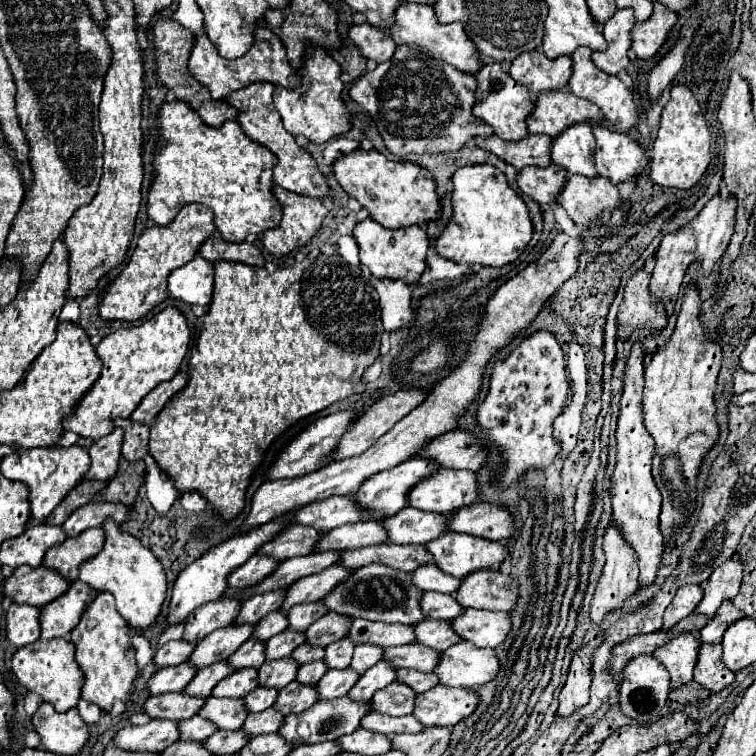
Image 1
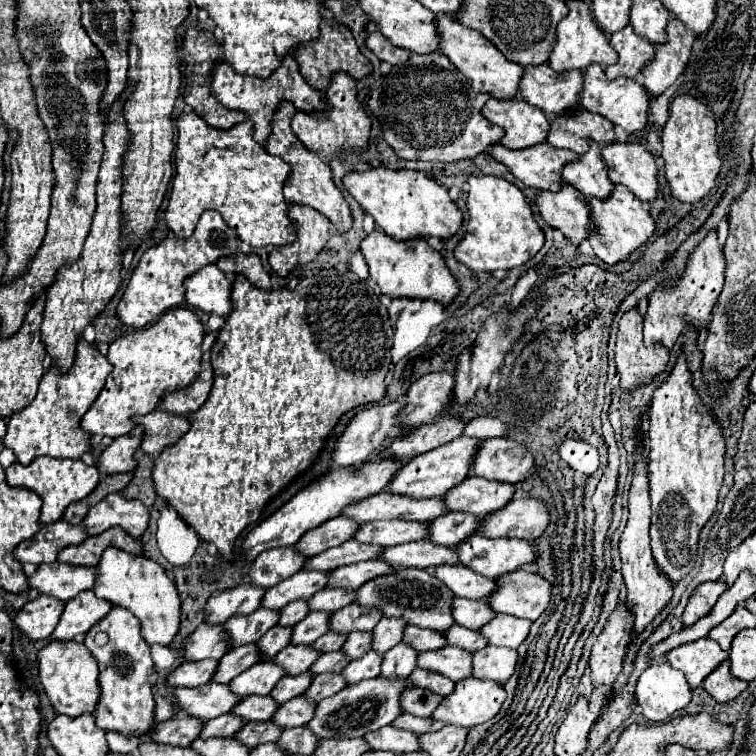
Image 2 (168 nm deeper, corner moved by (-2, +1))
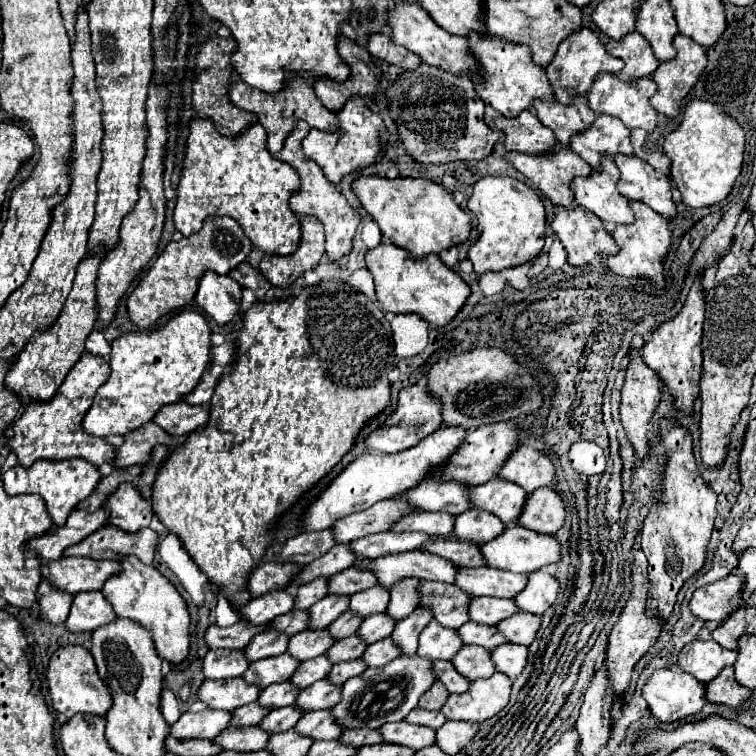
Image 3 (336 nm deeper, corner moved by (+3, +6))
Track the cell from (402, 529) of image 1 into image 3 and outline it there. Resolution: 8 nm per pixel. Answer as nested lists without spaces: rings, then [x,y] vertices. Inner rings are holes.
[[[470,508],[470,510],[454,516],[452,536],[456,540],[472,540],[476,544],[484,544],[484,542],[496,538],[504,528],[506,526],[490,512]]]

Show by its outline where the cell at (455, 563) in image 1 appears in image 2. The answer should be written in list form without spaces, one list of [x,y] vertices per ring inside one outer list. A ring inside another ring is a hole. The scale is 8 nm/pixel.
[[[481,535],[469,537],[469,541],[457,547],[461,565],[473,571],[497,579],[537,559],[537,549],[525,539],[489,539]]]

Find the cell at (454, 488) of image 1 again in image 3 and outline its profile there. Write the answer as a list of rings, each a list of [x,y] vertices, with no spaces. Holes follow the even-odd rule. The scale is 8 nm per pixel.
[[[502,478],[470,486],[470,504],[498,516],[504,524],[516,524],[526,502],[526,490]]]

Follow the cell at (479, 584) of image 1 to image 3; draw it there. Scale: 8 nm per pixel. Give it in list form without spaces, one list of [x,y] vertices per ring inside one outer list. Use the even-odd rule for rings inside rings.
[[[536,570],[536,572],[528,574],[528,584],[524,586],[522,592],[518,592],[514,596],[514,602],[522,612],[540,616],[554,604],[558,588],[560,588],[560,584],[554,576]]]

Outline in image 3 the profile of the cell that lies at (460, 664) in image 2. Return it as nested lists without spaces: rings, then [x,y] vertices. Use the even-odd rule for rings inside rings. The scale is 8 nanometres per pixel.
[[[464,644],[450,662],[466,680],[488,678],[496,672],[494,664],[490,660],[490,652],[486,648],[480,648],[480,646]]]

